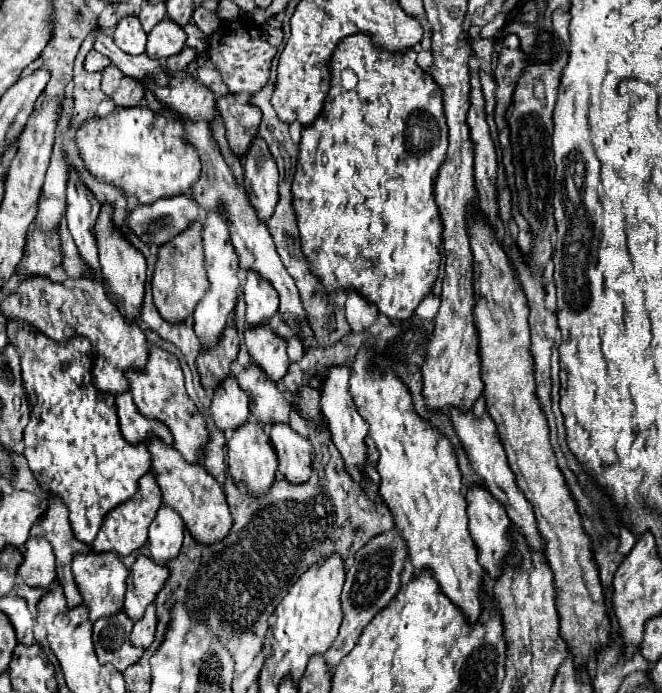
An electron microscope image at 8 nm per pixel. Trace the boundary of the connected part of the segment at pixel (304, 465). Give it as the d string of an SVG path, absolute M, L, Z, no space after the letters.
M271 425L271 443L277 453L277 471L289 483L305 483L311 475L313 445L307 437L297 435L289 425Z

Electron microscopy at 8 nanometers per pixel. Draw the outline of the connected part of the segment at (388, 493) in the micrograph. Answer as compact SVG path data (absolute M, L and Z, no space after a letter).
M363 347L357 353L357 361L353 365L351 373L351 395L357 405L357 411L361 417L369 423L369 435L375 439L379 447L379 463L377 471L381 475L379 495L383 503L389 507L395 527L401 531L407 543L407 555L413 563L415 571L429 569L433 579L437 581L441 593L445 593L467 617L469 623L477 623L481 611L483 611L483 577L485 571L477 561L477 545L473 543L469 529L467 529L467 501L463 495L463 483L461 483L461 471L457 467L457 457L451 441L441 435L435 427L427 425L413 409L411 395L407 387L393 375L385 373L379 375L371 367L371 355L369 349Z

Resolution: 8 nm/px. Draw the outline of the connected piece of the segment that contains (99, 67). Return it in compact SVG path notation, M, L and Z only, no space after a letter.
M89 51L89 55L85 57L85 69L87 71L103 71L107 65L109 65L111 61L105 57L105 55L101 55L101 53L97 53L97 51Z

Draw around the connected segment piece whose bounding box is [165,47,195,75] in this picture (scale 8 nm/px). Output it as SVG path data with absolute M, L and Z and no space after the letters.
M185 47L181 53L177 53L165 61L165 69L169 75L173 75L177 71L183 71L193 59L195 59L195 51L191 47Z

